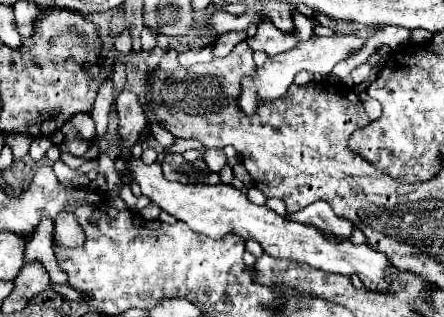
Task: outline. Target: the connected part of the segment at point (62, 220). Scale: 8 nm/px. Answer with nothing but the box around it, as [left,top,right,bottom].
[53,212,83,248]

